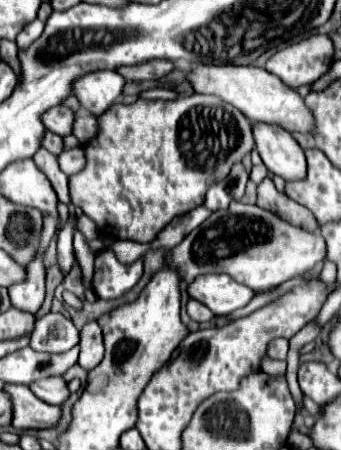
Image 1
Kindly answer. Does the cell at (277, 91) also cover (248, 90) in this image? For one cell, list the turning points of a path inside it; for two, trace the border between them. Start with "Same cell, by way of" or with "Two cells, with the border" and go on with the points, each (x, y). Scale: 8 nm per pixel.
Same cell, by way of (262, 87)

